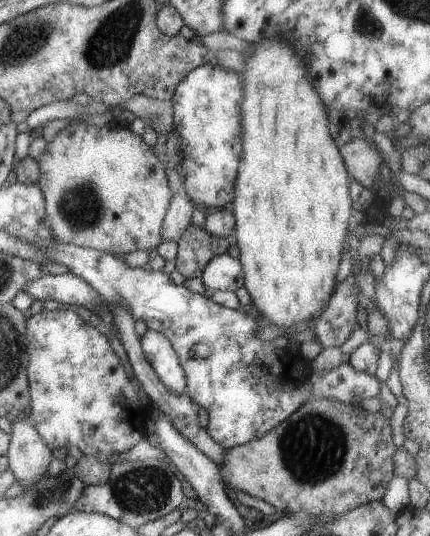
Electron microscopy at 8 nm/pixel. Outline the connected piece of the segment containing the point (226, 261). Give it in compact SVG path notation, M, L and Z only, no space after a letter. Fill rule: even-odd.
M226 252L213 256L200 277L209 290L234 292L244 284L241 263Z

